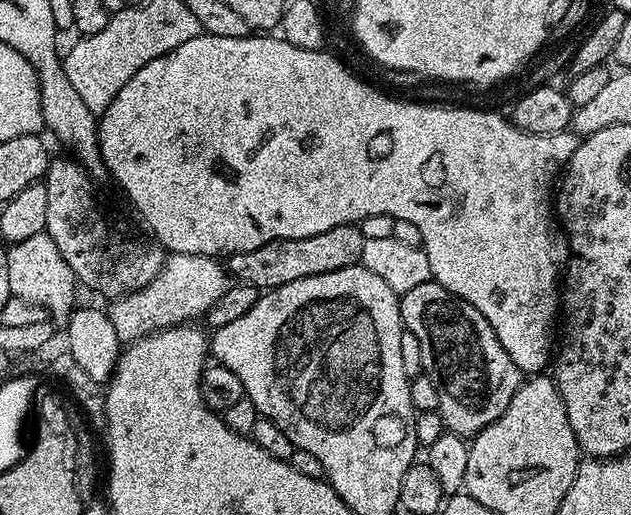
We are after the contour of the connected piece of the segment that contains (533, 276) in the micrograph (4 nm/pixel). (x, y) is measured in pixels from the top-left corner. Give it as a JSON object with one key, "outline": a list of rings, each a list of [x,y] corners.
{"outline":[[[202,32],[195,36],[195,40],[187,40],[187,44],[179,44],[179,48],[143,64],[143,68],[139,68],[139,72],[135,72],[135,76],[131,76],[123,88],[119,88],[109,107],[99,115],[97,143],[101,146],[108,177],[113,177],[121,185],[130,204],[149,225],[150,232],[154,234],[150,235],[166,251],[174,254],[193,253],[220,259],[230,254],[251,252],[280,238],[315,236],[319,232],[327,232],[327,228],[358,224],[369,216],[386,214],[396,220],[408,220],[419,228],[421,246],[427,260],[431,260],[432,281],[447,288],[447,292],[467,300],[471,308],[481,313],[483,320],[491,324],[495,336],[499,336],[499,344],[503,344],[507,356],[511,356],[511,360],[515,360],[521,369],[522,375],[540,375],[544,371],[541,369],[545,361],[547,366],[555,350],[553,325],[559,322],[559,283],[569,264],[569,239],[555,217],[555,183],[570,156],[577,151],[578,135],[569,130],[560,130],[558,134],[523,132],[508,117],[500,118],[489,110],[400,102],[397,98],[380,94],[375,87],[356,78],[339,59],[325,53],[324,49],[295,48],[295,44],[280,36],[232,38]]]}

